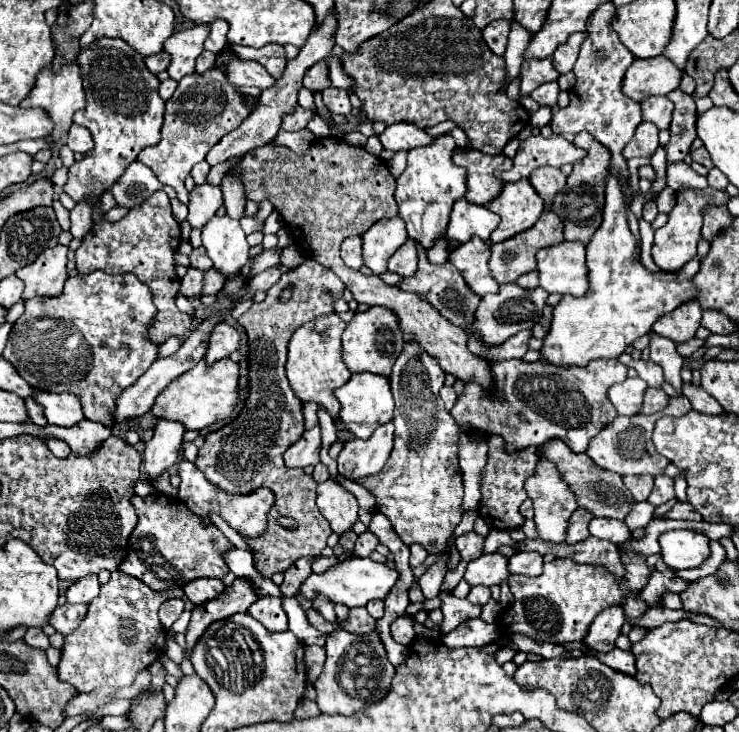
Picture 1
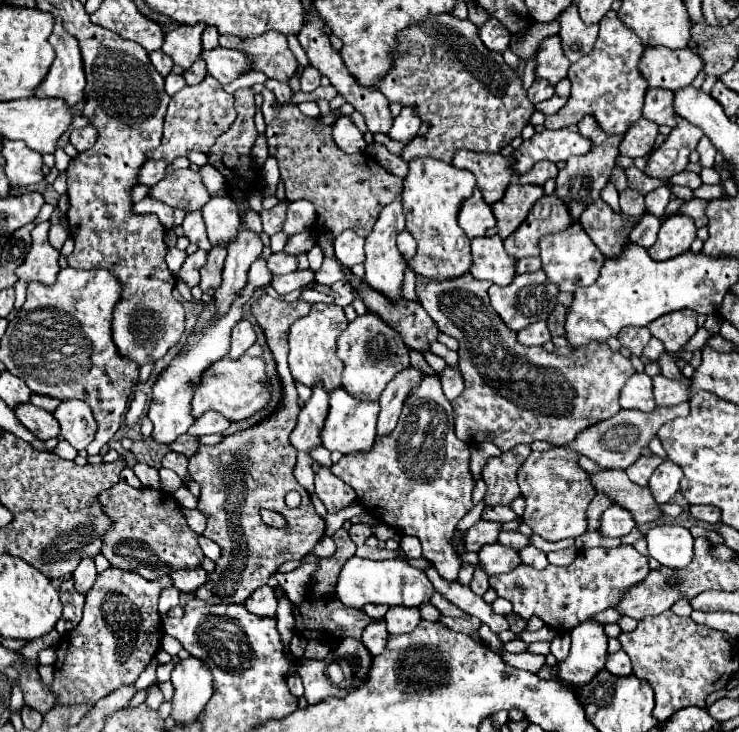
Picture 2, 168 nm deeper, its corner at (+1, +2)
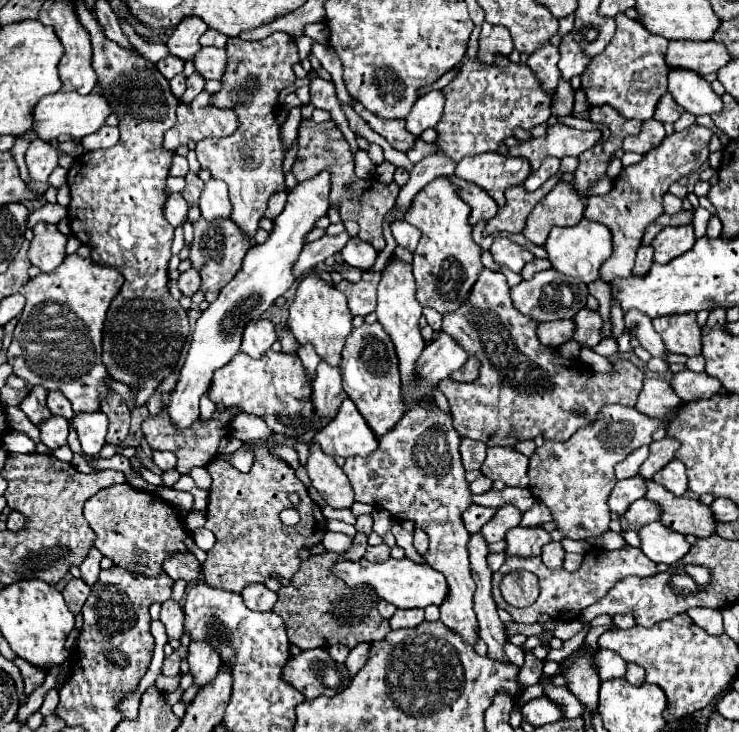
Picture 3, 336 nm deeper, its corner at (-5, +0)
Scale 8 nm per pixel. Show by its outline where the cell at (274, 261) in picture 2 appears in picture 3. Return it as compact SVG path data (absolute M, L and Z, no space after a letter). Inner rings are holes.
M340 233L338 237L330 237L330 235L324 235L322 239L318 241L312 241L312 243L306 243L294 263L294 277L304 277L312 267L316 267L318 263L322 263L324 259L332 257L336 251L340 251L346 241L348 241L348 233Z

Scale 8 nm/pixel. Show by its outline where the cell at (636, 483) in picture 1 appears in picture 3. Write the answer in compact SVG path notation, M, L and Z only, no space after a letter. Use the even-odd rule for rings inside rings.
M664 437L662 441L654 441L650 445L648 459L640 467L640 475L646 479L652 479L654 473L658 473L664 465L668 465L674 459L674 453L678 447L680 447L680 443L670 437Z

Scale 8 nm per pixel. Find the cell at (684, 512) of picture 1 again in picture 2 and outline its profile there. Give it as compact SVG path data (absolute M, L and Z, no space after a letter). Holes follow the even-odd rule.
M690 505L692 517L704 521L704 523L718 523L720 521L720 509L714 505Z

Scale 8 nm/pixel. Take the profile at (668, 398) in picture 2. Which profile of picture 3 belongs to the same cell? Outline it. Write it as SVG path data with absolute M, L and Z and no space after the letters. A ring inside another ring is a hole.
M688 369L674 373L670 385L672 385L674 393L682 399L682 403L708 399L710 395L722 391L722 385L718 383L718 379L714 379L706 373L694 373Z

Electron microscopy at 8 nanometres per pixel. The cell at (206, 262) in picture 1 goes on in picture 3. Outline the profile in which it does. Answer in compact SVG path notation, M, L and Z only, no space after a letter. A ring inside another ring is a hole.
M188 269L186 273L180 273L180 277L178 277L178 289L182 291L182 299L180 299L180 305L184 307L184 309L188 309L190 307L190 297L200 289L200 283L202 283L202 279L200 279L200 275L198 275L198 271L196 269Z

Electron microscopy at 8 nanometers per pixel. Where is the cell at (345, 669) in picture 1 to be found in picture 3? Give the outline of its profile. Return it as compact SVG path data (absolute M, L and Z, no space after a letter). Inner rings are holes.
M310 649L302 651L294 659L290 659L284 667L286 681L304 693L306 699L314 699L320 695L334 697L350 685L350 673L344 663L336 663L326 649ZM332 669L338 673L338 683L334 687L324 683L324 671Z

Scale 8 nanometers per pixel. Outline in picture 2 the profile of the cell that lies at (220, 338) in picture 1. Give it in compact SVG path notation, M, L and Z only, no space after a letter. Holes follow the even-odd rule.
M242 319L234 329L232 329L232 349L230 349L230 359L240 359L248 347L252 347L256 341L256 331L252 329L252 323Z

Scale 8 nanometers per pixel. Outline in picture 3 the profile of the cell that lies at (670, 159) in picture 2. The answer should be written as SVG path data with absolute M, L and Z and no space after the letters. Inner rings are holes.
M698 125L688 127L682 135L670 135L660 143L654 151L644 155L644 161L632 167L624 167L618 179L614 181L614 187L608 195L592 195L586 199L586 209L584 217L590 221L598 221L606 225L612 233L612 245L614 253L612 257L602 263L600 267L600 279L610 281L612 277L624 277L632 273L634 267L634 257L638 247L642 245L642 237L646 227L656 221L664 209L662 209L662 195L668 191L668 187L678 181L684 175L690 175L698 171L706 159L708 159L708 141L710 141L710 131Z

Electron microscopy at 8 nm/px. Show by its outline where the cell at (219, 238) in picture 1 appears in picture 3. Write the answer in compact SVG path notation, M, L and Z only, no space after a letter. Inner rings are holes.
M210 179L200 197L200 211L208 221L230 219L232 203L228 197L228 187L224 183L218 183L216 179Z

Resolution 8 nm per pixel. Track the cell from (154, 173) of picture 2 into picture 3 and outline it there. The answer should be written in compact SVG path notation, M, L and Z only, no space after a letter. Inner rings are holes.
M174 155L174 157L172 157L172 165L170 165L170 175L172 175L172 177L184 177L186 173L188 173L186 157Z

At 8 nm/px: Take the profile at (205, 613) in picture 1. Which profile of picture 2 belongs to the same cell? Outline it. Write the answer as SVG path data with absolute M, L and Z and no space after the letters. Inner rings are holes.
M262 295L254 305L252 305L252 313L258 321L258 325L264 329L268 347L276 359L276 369L282 377L284 383L284 401L282 407L268 417L266 421L262 421L256 427L250 427L246 431L234 433L230 437L224 437L222 443L218 445L202 445L192 457L190 457L190 475L200 483L202 493L198 499L198 511L206 517L206 529L204 529L204 537L212 539L214 543L220 545L222 553L220 559L216 561L216 569L214 573L208 573L208 581L206 585L200 585L200 589L196 589L196 597L210 601L210 603L244 603L254 589L262 587L268 583L268 579L278 571L280 565L284 565L286 561L294 561L294 559L302 559L304 555L308 555L314 545L324 537L324 519L314 511L314 505L310 501L310 495L306 493L306 489L302 485L298 485L298 481L292 475L292 469L296 465L296 449L292 449L290 445L290 433L296 427L296 419L300 413L300 407L296 403L298 393L294 387L294 379L290 375L288 369L288 329L290 325L304 317L310 311L310 303L306 301L280 301L274 299L270 295ZM288 491L298 491L302 495L302 503L298 509L288 509L284 503L284 495ZM260 509L270 509L280 513L286 519L286 527L278 529L278 527L268 527L262 517L260 517Z

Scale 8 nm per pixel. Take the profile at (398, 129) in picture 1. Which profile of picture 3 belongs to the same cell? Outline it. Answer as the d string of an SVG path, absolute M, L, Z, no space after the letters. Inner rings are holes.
M430 91L422 95L406 117L406 129L414 137L420 137L424 129L434 127L438 123L438 119L442 117L442 109L444 109L444 95L440 91Z

